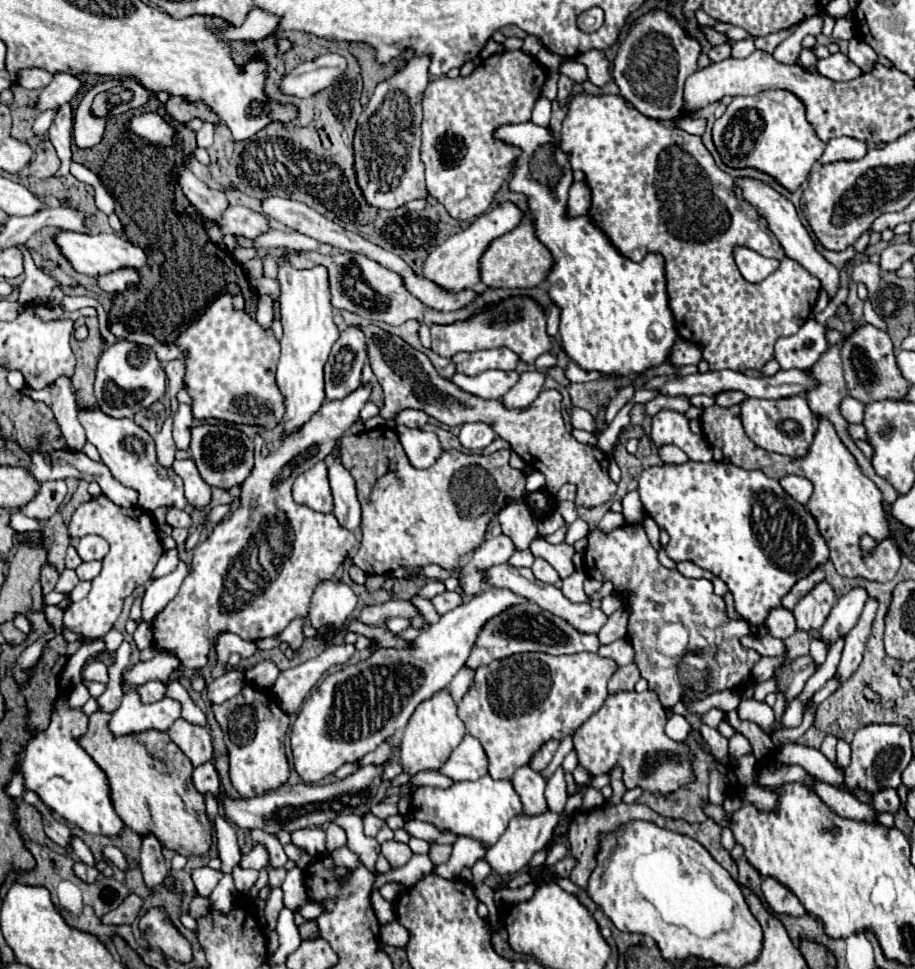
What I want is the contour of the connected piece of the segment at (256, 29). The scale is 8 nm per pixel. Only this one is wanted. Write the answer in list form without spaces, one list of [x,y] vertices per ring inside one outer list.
[[[250,11],[250,15],[246,17],[246,23],[242,27],[234,27],[230,25],[228,29],[220,31],[224,39],[240,39],[240,41],[256,41],[256,39],[264,39],[266,35],[272,35],[276,31],[278,25],[278,17],[276,15],[266,15],[264,11]]]

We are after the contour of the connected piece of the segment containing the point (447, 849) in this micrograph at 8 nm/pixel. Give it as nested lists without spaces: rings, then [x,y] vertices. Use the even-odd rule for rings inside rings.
[[[430,841],[430,851],[428,851],[428,857],[434,865],[442,865],[450,859],[450,853],[452,853],[452,845],[442,845],[442,843],[436,843],[436,841]]]

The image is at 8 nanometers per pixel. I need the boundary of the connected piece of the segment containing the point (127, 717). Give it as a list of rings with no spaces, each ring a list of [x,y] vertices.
[[[126,687],[122,705],[110,717],[108,729],[116,737],[144,733],[150,729],[168,731],[178,717],[180,717],[180,703],[176,699],[164,697],[158,703],[144,705],[136,693],[136,687]]]

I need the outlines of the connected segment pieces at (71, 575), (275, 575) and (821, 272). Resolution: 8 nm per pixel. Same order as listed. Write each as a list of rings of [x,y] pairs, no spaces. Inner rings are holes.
[[[66,569],[64,571],[64,575],[60,575],[60,579],[58,579],[58,583],[56,583],[56,587],[54,587],[54,591],[58,591],[58,593],[70,593],[76,585],[78,585],[78,575],[76,575],[76,571],[72,571],[72,569]]]
[[[360,385],[344,399],[326,401],[298,435],[284,439],[280,449],[268,457],[260,455],[260,437],[254,439],[256,465],[242,483],[240,507],[218,523],[204,543],[194,547],[190,575],[184,579],[178,595],[152,621],[154,649],[176,655],[186,669],[202,671],[208,663],[208,651],[214,647],[220,633],[236,633],[246,641],[258,641],[278,635],[296,617],[308,617],[308,605],[316,585],[334,577],[336,569],[354,547],[356,537],[338,527],[338,519],[334,519],[332,513],[316,513],[294,503],[290,495],[292,479],[306,471],[306,463],[326,459],[326,453],[330,453],[338,439],[358,421],[360,409],[370,399],[370,391],[368,385]],[[272,519],[288,523],[288,545],[280,549],[272,545],[272,557],[268,559],[258,547],[256,533],[260,529],[262,537],[270,539],[266,522]]]
[[[736,179],[736,183],[738,183],[738,187],[742,187],[744,199],[746,199],[748,203],[752,203],[762,217],[766,217],[768,227],[770,227],[770,231],[778,237],[778,241],[780,241],[786,257],[798,261],[810,275],[814,275],[814,277],[820,281],[822,289],[828,293],[828,299],[834,299],[834,297],[836,297],[836,291],[840,289],[840,271],[838,271],[832,263],[828,263],[828,261],[818,253],[818,249],[816,249],[816,245],[814,245],[808,229],[800,223],[794,205],[792,205],[786,197],[782,197],[780,193],[776,193],[770,185],[762,183],[762,181]]]

